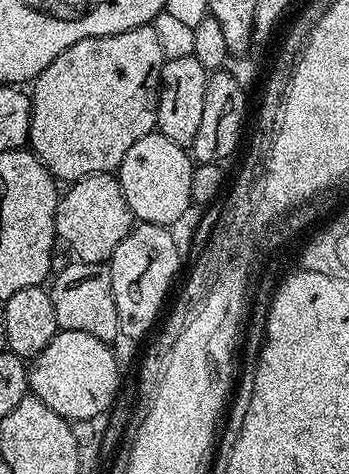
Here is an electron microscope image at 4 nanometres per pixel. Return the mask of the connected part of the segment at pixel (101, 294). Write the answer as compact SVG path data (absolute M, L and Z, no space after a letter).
M72 261L69 267L64 267L60 272L55 272L51 280L50 294L54 301L54 317L57 328L61 331L77 331L78 333L90 333L90 337L98 337L103 343L115 344L115 339L121 338L118 325L118 309L114 305L114 293L112 292L112 268L108 263L81 263Z

